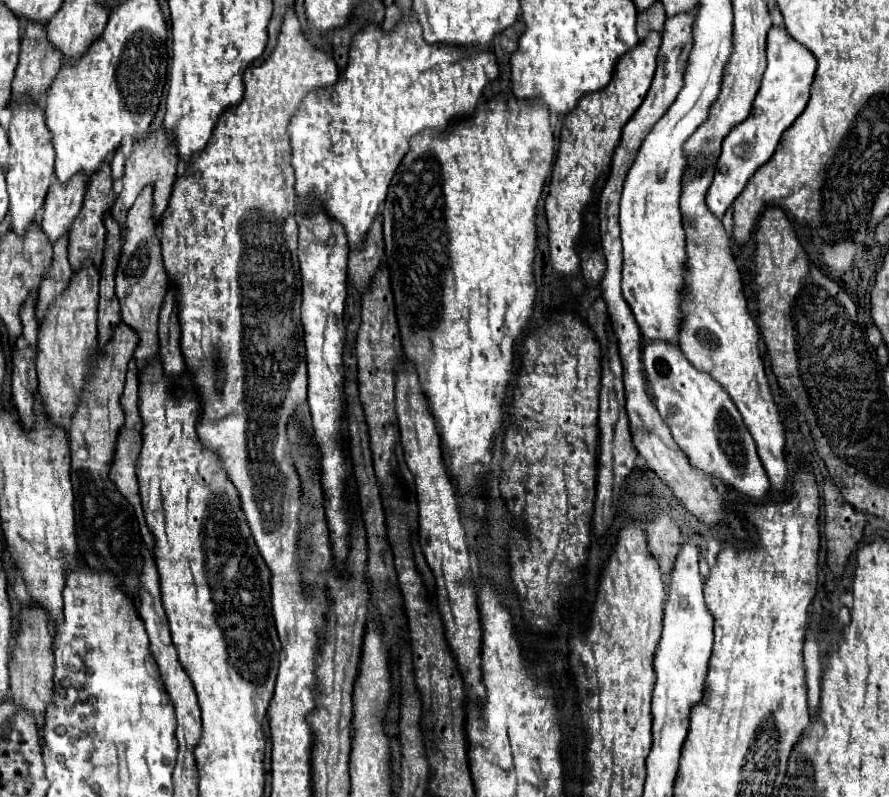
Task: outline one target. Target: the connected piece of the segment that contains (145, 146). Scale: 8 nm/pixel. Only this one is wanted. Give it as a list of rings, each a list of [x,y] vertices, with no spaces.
[[[158,130],[158,132],[150,134],[150,136],[146,136],[144,140],[134,142],[134,148],[132,148],[130,158],[126,160],[126,170],[124,170],[124,178],[122,178],[124,188],[118,194],[118,200],[116,200],[114,208],[110,210],[112,218],[120,224],[122,242],[124,242],[124,234],[126,234],[126,212],[132,208],[132,204],[138,198],[138,194],[142,192],[142,188],[146,188],[146,186],[154,188],[152,212],[154,212],[154,220],[158,224],[162,220],[162,212],[166,210],[166,204],[170,200],[170,192],[172,192],[172,186],[174,186],[176,174],[178,174],[178,152],[176,152],[176,146],[170,144],[164,130]]]

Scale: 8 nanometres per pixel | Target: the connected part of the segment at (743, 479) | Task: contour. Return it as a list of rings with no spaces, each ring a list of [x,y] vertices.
[[[650,340],[642,350],[642,362],[656,408],[668,424],[678,446],[688,454],[690,462],[734,486],[750,498],[762,498],[770,484],[766,470],[756,454],[756,444],[742,422],[742,416],[726,390],[714,378],[690,364],[676,344],[666,340]]]

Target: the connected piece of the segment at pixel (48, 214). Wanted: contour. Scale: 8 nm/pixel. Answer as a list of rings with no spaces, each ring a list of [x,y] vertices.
[[[74,176],[74,180],[70,180],[66,186],[58,182],[50,186],[40,220],[42,232],[48,236],[50,246],[54,246],[56,240],[60,240],[62,236],[70,234],[70,226],[78,218],[84,202],[84,190],[86,190],[84,176]]]

